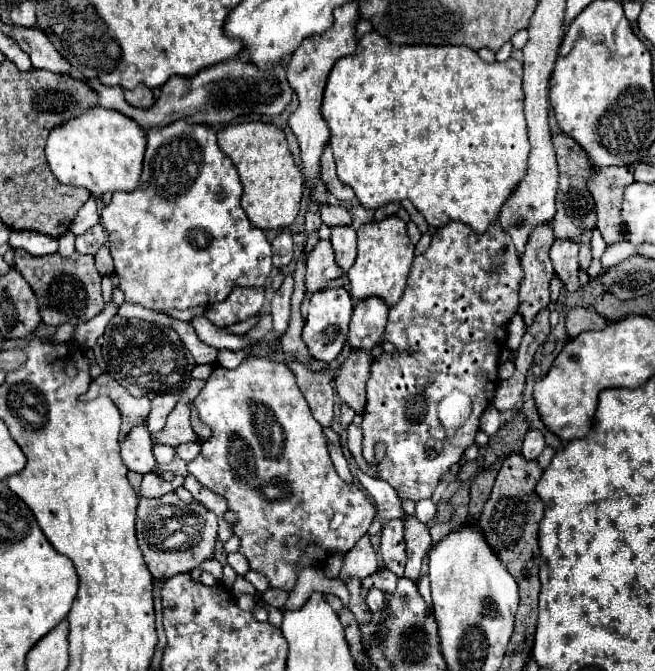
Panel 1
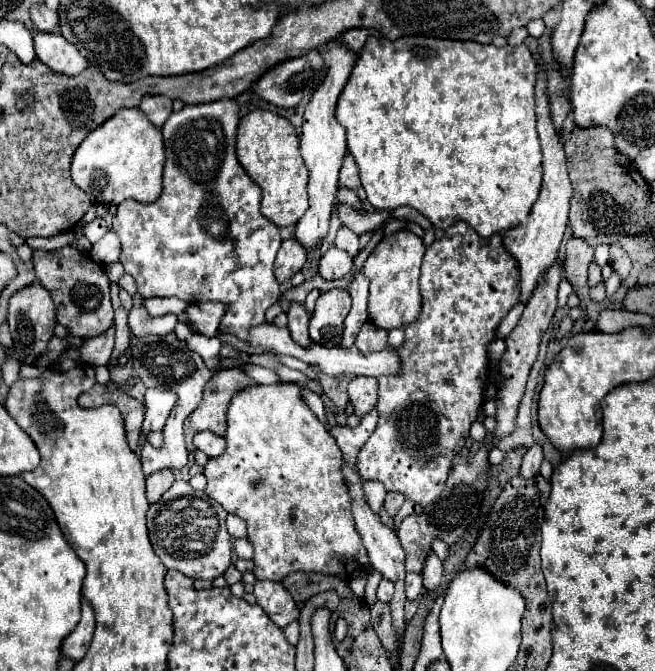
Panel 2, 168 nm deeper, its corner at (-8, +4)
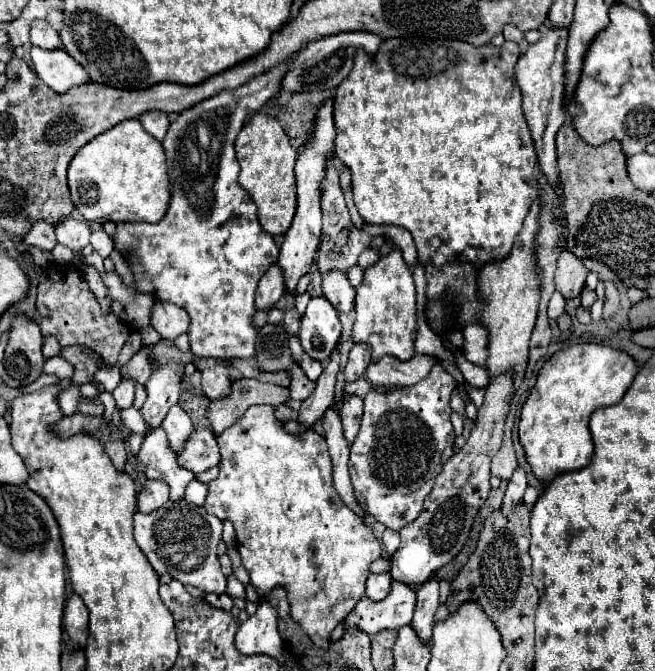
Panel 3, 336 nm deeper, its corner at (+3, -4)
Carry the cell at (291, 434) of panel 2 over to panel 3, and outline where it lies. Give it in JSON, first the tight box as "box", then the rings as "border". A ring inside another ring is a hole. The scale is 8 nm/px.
{"box":[202,407,382,649],"border":[[[248,407],[248,411],[232,427],[216,437],[222,453],[220,473],[208,483],[208,495],[202,507],[218,519],[232,521],[236,529],[236,547],[256,593],[266,597],[276,585],[284,585],[292,617],[300,623],[316,647],[328,649],[334,627],[362,599],[368,567],[382,555],[382,545],[368,525],[340,501],[332,485],[332,463],[324,437],[316,431],[300,435],[288,433],[284,423],[276,419],[274,411],[276,407]]]}

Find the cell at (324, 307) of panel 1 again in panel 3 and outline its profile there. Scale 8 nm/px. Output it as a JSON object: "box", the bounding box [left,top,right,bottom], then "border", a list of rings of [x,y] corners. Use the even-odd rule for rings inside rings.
{"box":[300,297,342,361],"border":[[[312,297],[300,325],[302,349],[312,359],[324,361],[328,359],[332,347],[338,343],[340,331],[342,325],[338,319],[338,311],[332,307],[332,303],[324,297]]]}

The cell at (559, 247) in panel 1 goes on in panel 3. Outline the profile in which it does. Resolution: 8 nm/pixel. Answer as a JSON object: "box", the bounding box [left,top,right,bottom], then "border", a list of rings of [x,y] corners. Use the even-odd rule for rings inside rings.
{"box":[556,251,588,299],"border":[[[562,251],[558,257],[558,269],[556,269],[556,289],[566,299],[578,297],[584,287],[586,273],[588,269],[582,265],[582,261],[576,255],[572,255],[570,251]]]}

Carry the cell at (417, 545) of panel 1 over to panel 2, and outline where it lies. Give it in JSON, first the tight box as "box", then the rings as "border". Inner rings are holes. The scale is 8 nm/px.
{"box":[423,553,443,591],"border":[[[431,553],[431,557],[427,557],[427,567],[423,569],[423,585],[427,591],[433,591],[439,587],[441,575],[443,575],[443,563],[439,561],[439,557],[435,553]]]}

